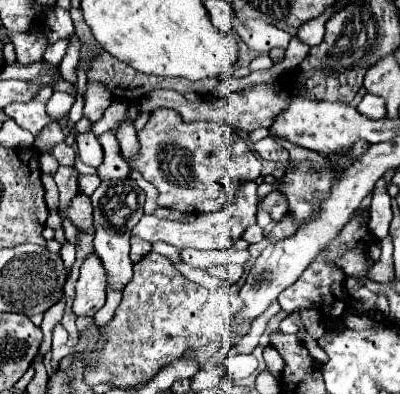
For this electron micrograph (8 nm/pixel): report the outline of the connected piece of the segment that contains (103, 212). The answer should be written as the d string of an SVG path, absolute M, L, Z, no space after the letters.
M111 179L103 181L95 193L91 195L93 209L95 209L95 253L101 257L109 283L123 291L125 283L133 277L133 263L129 259L129 237L133 225L143 215L145 205L145 191L133 179Z

